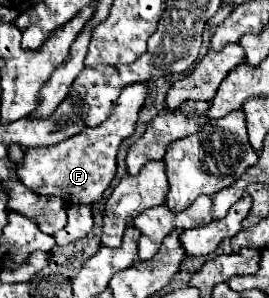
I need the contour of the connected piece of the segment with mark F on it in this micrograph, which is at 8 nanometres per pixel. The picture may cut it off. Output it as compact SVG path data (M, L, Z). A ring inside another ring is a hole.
M131 83L123 87L119 101L111 115L97 127L85 127L81 133L57 143L53 147L29 149L17 167L19 181L29 187L37 195L53 195L65 199L67 205L91 205L99 201L105 189L111 185L115 177L115 157L123 139L127 139L135 131L135 123L139 119L139 111L145 105L147 83Z

